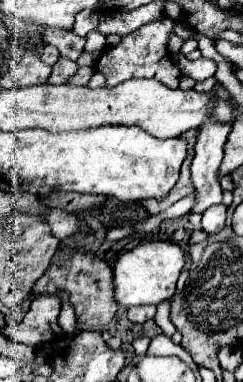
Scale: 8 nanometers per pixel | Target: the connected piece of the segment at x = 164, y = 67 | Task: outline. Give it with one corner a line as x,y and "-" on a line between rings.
167,17
153,21
153,23
139,27
137,31
125,35
125,37
121,37
119,45
107,47
97,59
97,71
105,75
107,87
115,87
115,85
119,85
127,79
135,79
135,77
149,77
149,79
157,79
163,85
175,89
179,85
181,71
175,65
175,61
171,59
171,55
167,53
167,39
169,39
173,25
175,23

